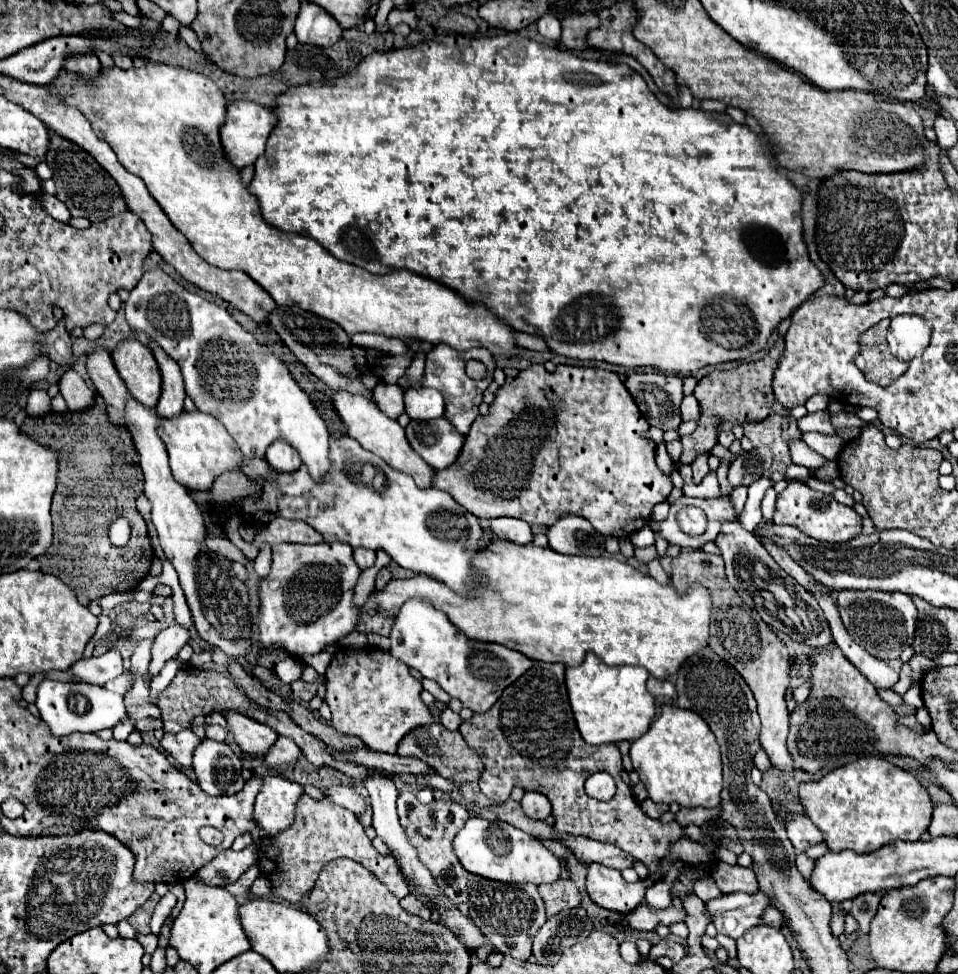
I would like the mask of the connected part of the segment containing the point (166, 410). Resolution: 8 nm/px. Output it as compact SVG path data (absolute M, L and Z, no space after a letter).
M152 342L150 348L152 348L156 362L162 370L162 396L160 396L160 402L156 406L156 414L160 418L170 420L170 418L180 416L184 410L186 392L184 392L182 374L180 374L178 364L172 358L168 358L168 354L164 354L160 350L160 346L156 346L156 342Z

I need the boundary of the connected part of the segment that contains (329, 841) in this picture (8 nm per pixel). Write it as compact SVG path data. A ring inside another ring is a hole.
M308 794L300 796L296 804L294 824L278 832L276 836L266 836L264 844L258 846L258 866L262 876L270 882L272 894L278 898L284 898L290 904L302 902L302 898L312 890L320 870L330 860L336 860L342 856L368 868L382 884L388 886L388 890L398 900L410 894L408 884L404 884L404 876L400 872L396 858L390 854L382 856L378 850L374 850L372 840L366 836L358 818L350 810L336 806L328 798L314 800Z

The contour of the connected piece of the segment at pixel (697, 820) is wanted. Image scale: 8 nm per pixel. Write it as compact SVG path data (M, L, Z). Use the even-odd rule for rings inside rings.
M680 808L676 814L674 814L674 820L684 828L688 824L696 824L696 826L702 826L702 822L708 822L716 816L720 816L720 810L722 808L714 808L714 810L706 810L706 808Z

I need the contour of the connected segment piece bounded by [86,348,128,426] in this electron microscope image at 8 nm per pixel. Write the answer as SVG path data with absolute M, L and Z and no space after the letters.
M96 348L90 352L86 358L86 370L108 406L108 416L114 420L114 424L124 426L124 398L128 398L128 390L114 368L110 350Z

